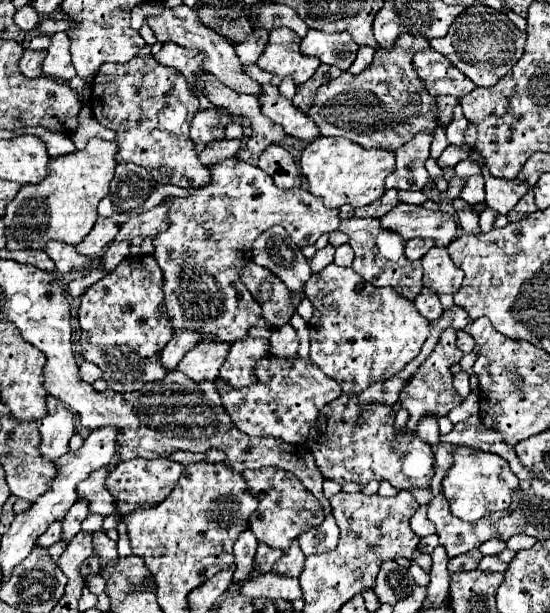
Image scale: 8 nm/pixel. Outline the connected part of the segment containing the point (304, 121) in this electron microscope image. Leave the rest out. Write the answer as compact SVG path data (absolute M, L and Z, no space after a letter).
M244 66L244 72L250 74L252 80L262 84L264 88L264 96L260 98L262 112L274 124L280 124L286 136L304 142L310 142L320 136L320 128L314 124L314 120L310 120L310 116L304 114L300 108L294 108L294 104L288 98L280 96L278 88L270 84L272 76L268 72L264 72L260 66Z

